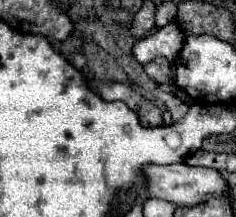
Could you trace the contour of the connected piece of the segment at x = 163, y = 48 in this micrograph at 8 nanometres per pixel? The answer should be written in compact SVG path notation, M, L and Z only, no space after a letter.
M171 22L163 28L159 28L155 34L139 40L133 48L133 54L139 64L147 64L157 56L171 58L169 50L179 50L183 46L183 42L185 42L183 32L179 30L179 26L175 22Z

